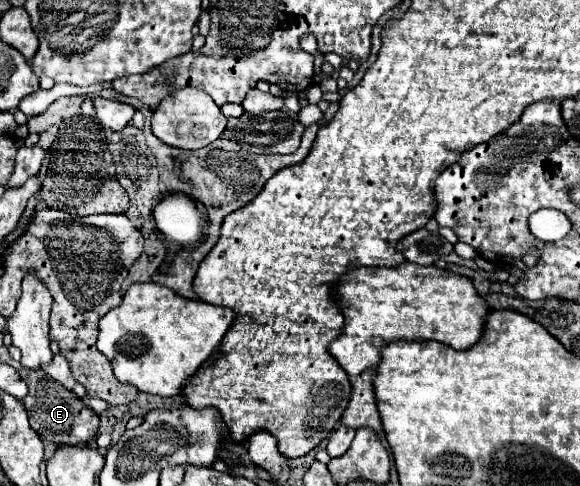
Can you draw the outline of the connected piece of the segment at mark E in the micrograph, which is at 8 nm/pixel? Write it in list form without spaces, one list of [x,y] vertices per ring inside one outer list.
[[[19,370],[21,378],[29,386],[29,394],[25,396],[23,404],[29,412],[29,424],[39,432],[41,438],[55,442],[57,446],[85,446],[91,438],[95,438],[99,416],[95,416],[73,392],[67,392],[61,384],[55,384],[51,376],[47,376],[43,370]]]

